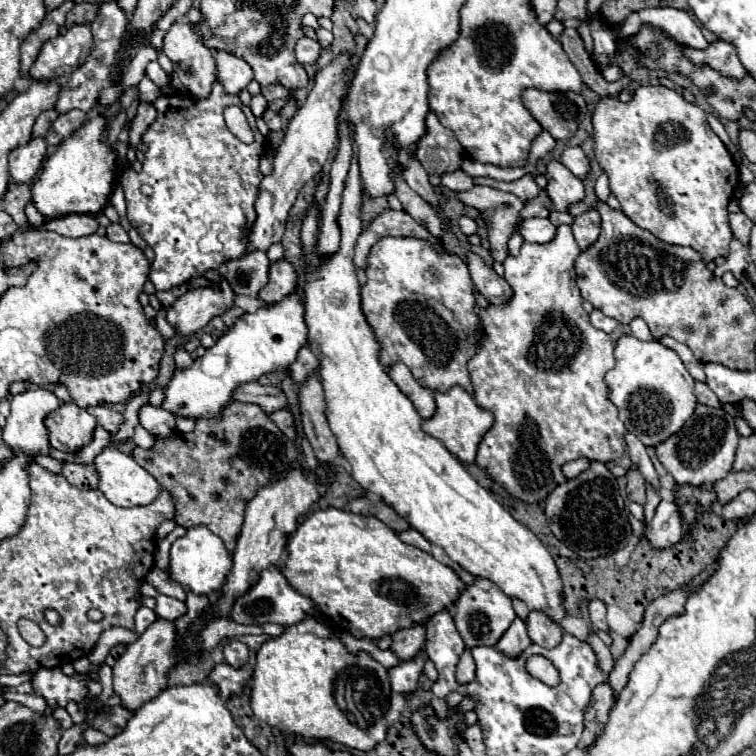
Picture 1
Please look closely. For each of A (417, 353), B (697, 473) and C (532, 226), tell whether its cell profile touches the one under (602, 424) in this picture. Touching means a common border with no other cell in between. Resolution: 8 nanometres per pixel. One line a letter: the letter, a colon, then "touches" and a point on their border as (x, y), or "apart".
A: touches (475, 352)
B: apart
C: touches (543, 243)

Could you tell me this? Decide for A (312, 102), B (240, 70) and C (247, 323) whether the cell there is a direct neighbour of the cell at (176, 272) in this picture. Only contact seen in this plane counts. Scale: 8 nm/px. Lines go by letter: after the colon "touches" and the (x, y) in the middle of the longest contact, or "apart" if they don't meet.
A: touches (255, 213)
B: touches (225, 91)
C: apart

